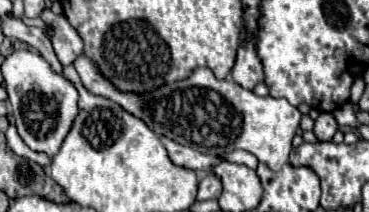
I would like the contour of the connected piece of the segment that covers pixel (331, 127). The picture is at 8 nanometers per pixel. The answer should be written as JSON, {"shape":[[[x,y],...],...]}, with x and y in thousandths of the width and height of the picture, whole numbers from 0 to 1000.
{"shape":[[[873,528],[867,557],[851,575],[851,632],[856,632],[856,651],[873,660],[873,670],[889,670],[889,660],[905,651],[911,623],[916,623],[916,575],[905,566],[905,547],[889,538],[889,528]]]}

